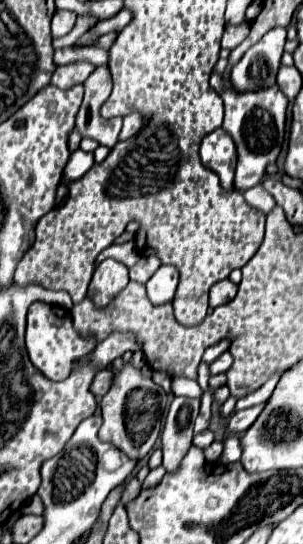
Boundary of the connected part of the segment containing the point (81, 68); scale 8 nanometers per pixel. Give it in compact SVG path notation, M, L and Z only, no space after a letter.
M91 62L67 64L67 66L61 66L53 72L51 84L57 88L71 88L75 84L83 84L93 70L95 70L95 66Z

